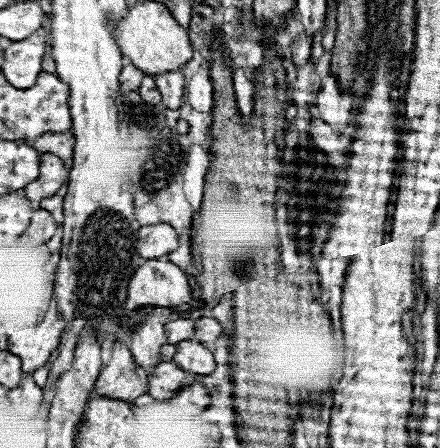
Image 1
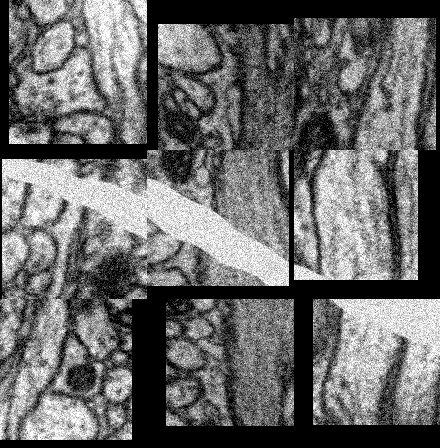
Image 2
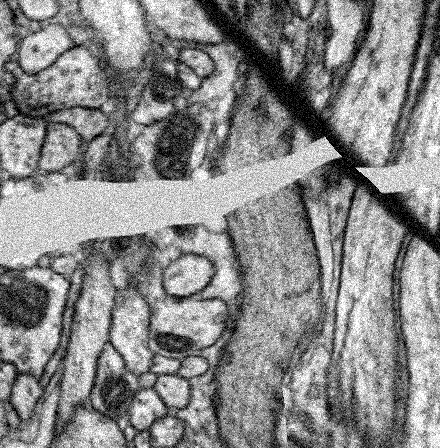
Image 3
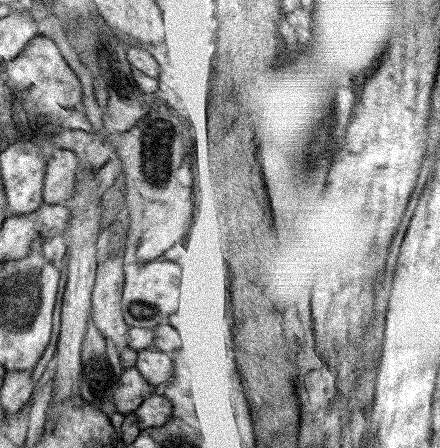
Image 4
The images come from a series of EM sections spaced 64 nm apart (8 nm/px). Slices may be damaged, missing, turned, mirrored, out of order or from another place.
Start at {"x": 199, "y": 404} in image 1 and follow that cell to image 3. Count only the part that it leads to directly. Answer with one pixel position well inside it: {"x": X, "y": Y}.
{"x": 168, "y": 433}

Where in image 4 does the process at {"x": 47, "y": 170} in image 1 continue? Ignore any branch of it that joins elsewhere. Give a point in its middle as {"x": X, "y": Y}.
{"x": 60, "y": 165}

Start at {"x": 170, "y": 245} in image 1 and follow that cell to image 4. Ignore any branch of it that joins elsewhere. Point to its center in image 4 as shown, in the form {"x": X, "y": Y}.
{"x": 153, "y": 242}

